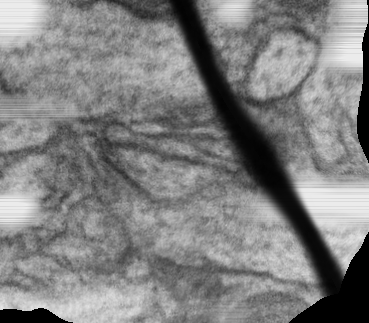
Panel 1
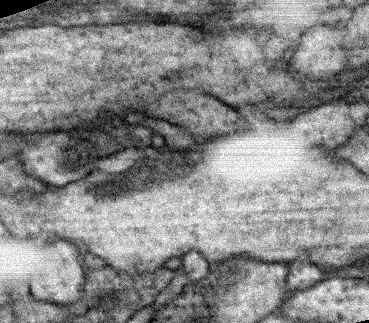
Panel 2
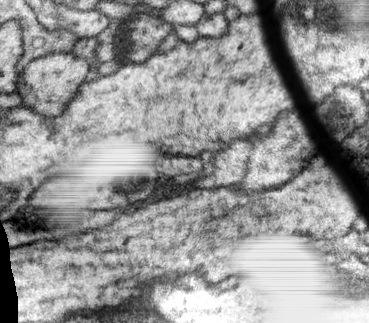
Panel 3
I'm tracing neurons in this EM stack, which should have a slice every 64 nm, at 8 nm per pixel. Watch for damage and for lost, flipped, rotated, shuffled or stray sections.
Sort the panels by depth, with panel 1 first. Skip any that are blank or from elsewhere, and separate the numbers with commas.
1, 2, 3

